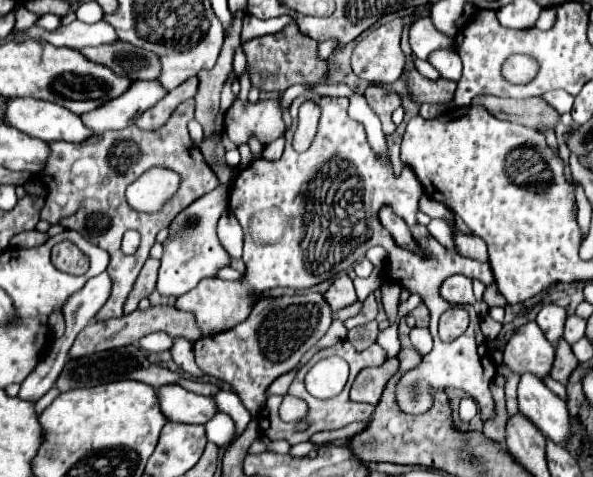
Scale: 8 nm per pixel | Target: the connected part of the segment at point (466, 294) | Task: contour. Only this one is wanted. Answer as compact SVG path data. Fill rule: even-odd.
M453 274L449 276L441 288L439 288L439 294L443 300L447 300L449 304L471 304L481 316L487 314L487 304L485 302L479 302L473 294L473 288L471 288L471 280L463 274Z

